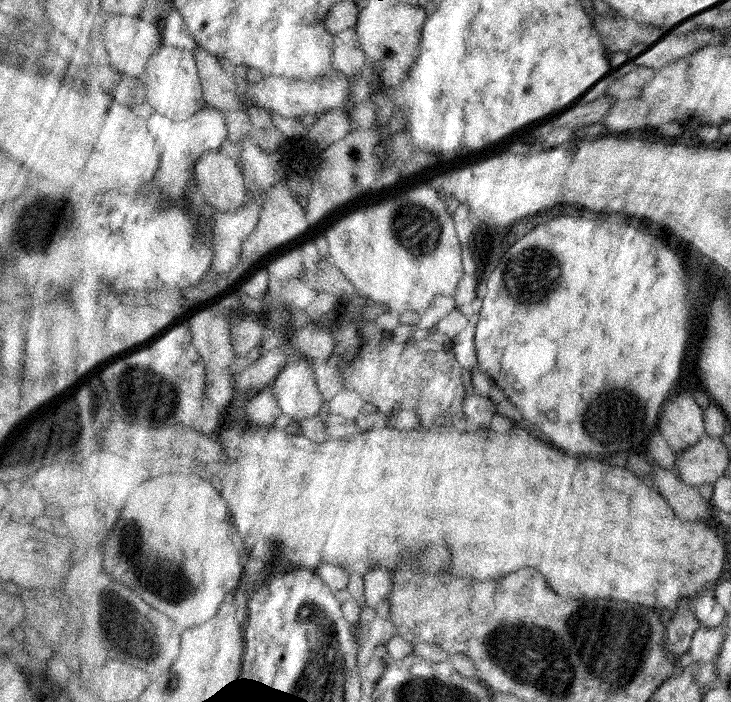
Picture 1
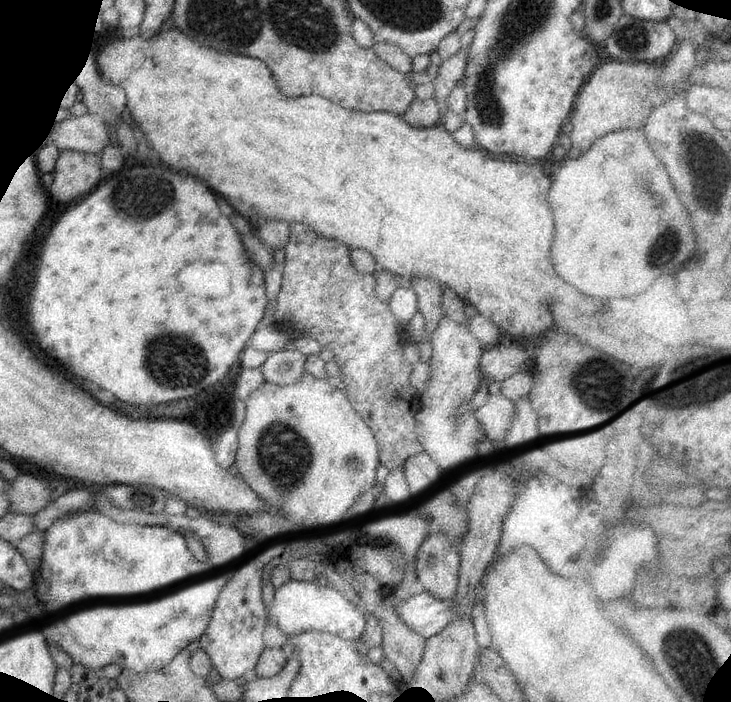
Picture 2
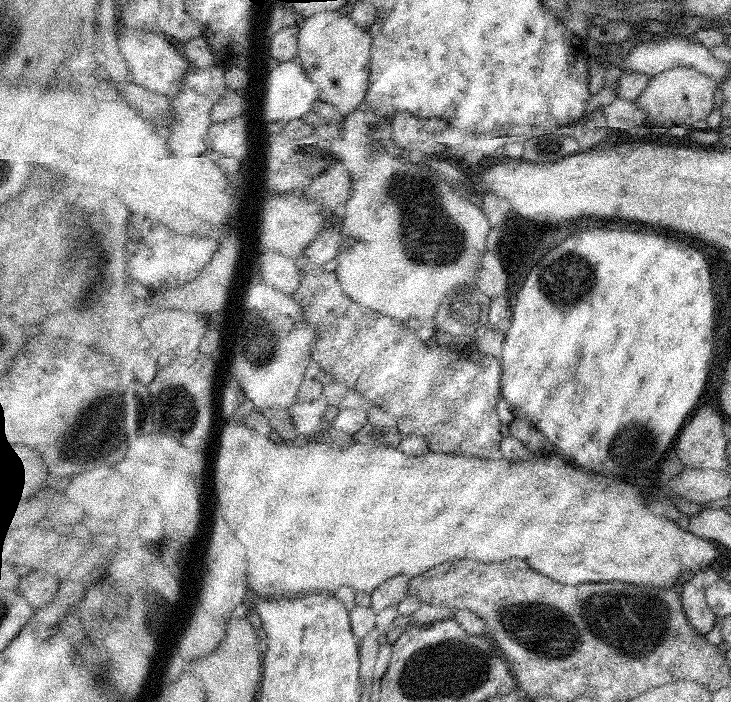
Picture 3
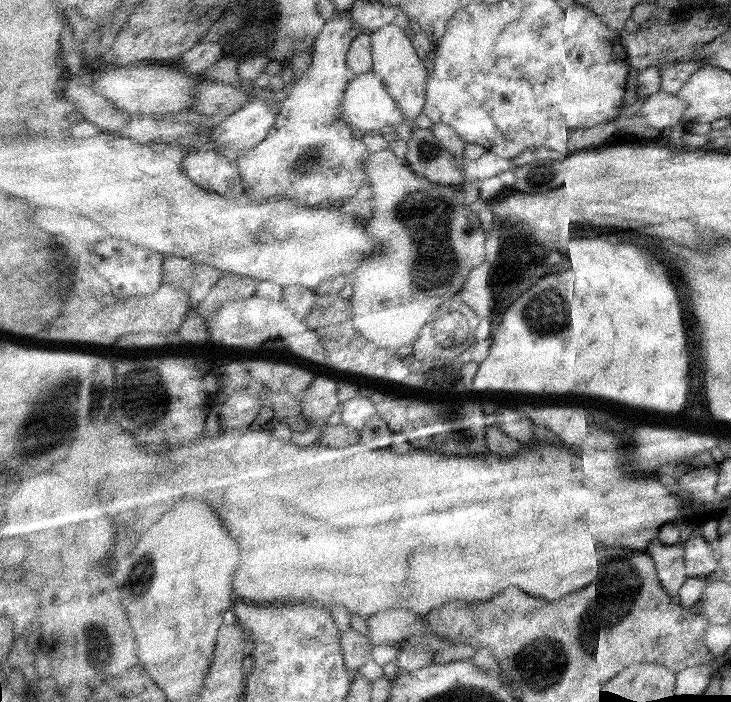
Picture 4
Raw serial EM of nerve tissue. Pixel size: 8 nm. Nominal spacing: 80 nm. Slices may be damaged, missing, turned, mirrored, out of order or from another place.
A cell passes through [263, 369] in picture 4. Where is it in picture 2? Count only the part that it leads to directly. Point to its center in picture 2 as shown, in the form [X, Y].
[451, 433]

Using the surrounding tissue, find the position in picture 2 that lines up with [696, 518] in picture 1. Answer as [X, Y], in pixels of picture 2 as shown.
[106, 89]

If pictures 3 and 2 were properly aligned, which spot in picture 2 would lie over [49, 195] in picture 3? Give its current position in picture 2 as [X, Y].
[636, 611]

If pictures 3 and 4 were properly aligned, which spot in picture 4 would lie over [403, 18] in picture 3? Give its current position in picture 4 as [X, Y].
[442, 44]

